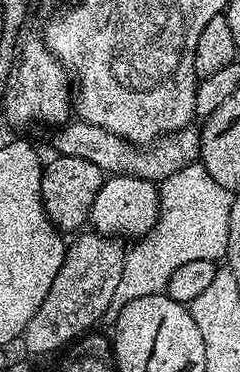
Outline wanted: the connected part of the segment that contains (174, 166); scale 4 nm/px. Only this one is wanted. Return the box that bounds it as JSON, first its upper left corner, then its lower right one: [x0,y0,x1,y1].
[53,118,201,182]

